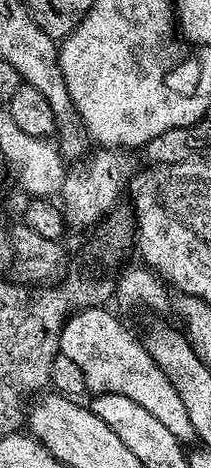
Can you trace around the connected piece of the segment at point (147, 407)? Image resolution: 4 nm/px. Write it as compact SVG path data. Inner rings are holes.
M109 308L79 309L67 317L66 326L60 334L61 356L72 359L80 371L84 371L87 390L91 394L115 393L128 395L128 399L136 399L144 411L149 411L176 435L176 439L183 443L195 440L192 419L188 419L188 411L180 395L176 395L176 387L160 371L160 367L148 355L145 344L138 341L109 313Z

